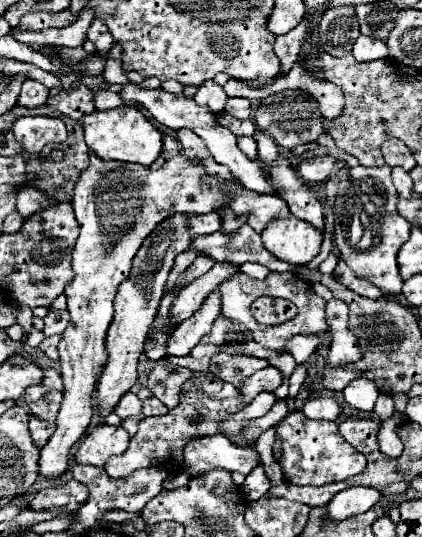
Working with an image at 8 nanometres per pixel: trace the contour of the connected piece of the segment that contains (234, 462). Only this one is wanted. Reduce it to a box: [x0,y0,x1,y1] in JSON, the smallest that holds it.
[185,435,259,477]

